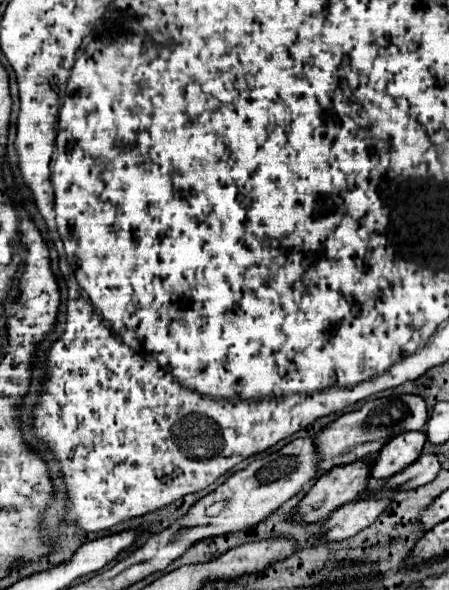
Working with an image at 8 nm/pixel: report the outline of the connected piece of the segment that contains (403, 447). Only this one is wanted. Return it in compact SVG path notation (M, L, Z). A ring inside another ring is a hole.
M408 431L408 433L396 435L376 455L376 463L372 463L370 477L384 481L396 475L396 471L406 469L410 463L414 463L416 457L420 457L424 441L426 441L426 435L420 431Z

